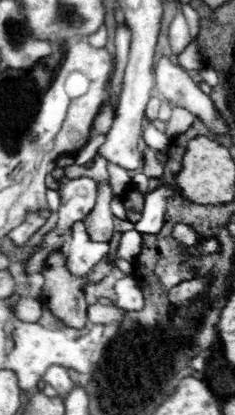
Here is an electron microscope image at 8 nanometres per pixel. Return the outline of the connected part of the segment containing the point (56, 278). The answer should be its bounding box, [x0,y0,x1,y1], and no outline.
[44,249,112,329]

